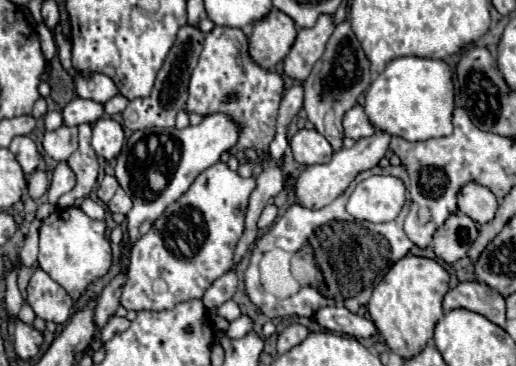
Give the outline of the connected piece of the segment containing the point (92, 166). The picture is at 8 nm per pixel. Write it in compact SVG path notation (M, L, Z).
M80 124L80 134L78 134L78 150L68 158L70 168L76 172L76 186L74 190L70 190L68 194L60 196L58 206L60 208L70 208L74 206L74 202L78 198L84 198L86 194L90 194L90 190L96 184L96 176L98 176L98 160L96 160L96 152L90 146L90 124Z

